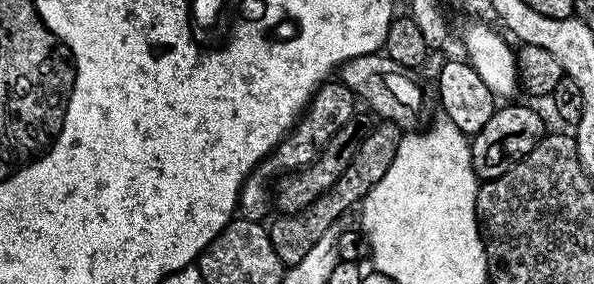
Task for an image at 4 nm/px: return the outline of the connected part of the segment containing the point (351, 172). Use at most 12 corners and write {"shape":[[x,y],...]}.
{"shape":[[367,131],[328,192],[269,225],[283,267],[295,266],[391,167],[404,132]]}

